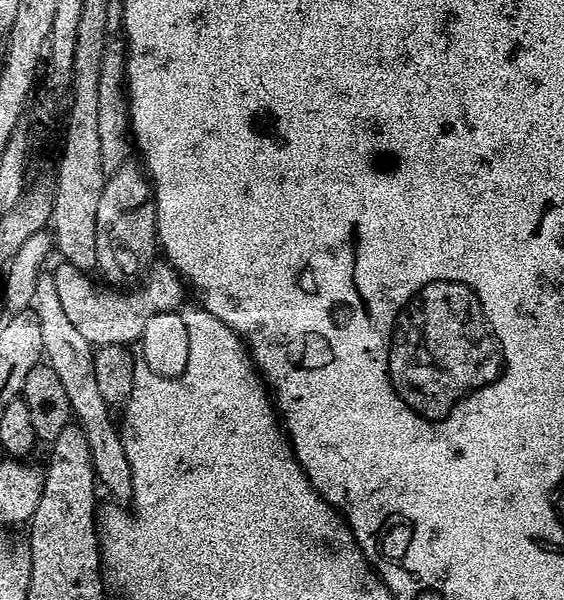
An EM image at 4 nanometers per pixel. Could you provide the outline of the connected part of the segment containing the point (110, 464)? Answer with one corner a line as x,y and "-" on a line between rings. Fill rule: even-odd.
44,271
40,274
37,287
34,288
31,308
42,327
46,364
54,367
54,372
66,391
66,399
70,399
75,420
90,443
92,468
96,471
99,484
103,488
105,485
117,497
113,497
117,502
127,502
132,496
130,465
122,447
117,422
112,422
112,417
108,414
110,405
102,399
102,394
98,391
97,378
94,375
94,347
70,324
70,318
66,316
66,311
58,300
58,287
54,287
51,272

